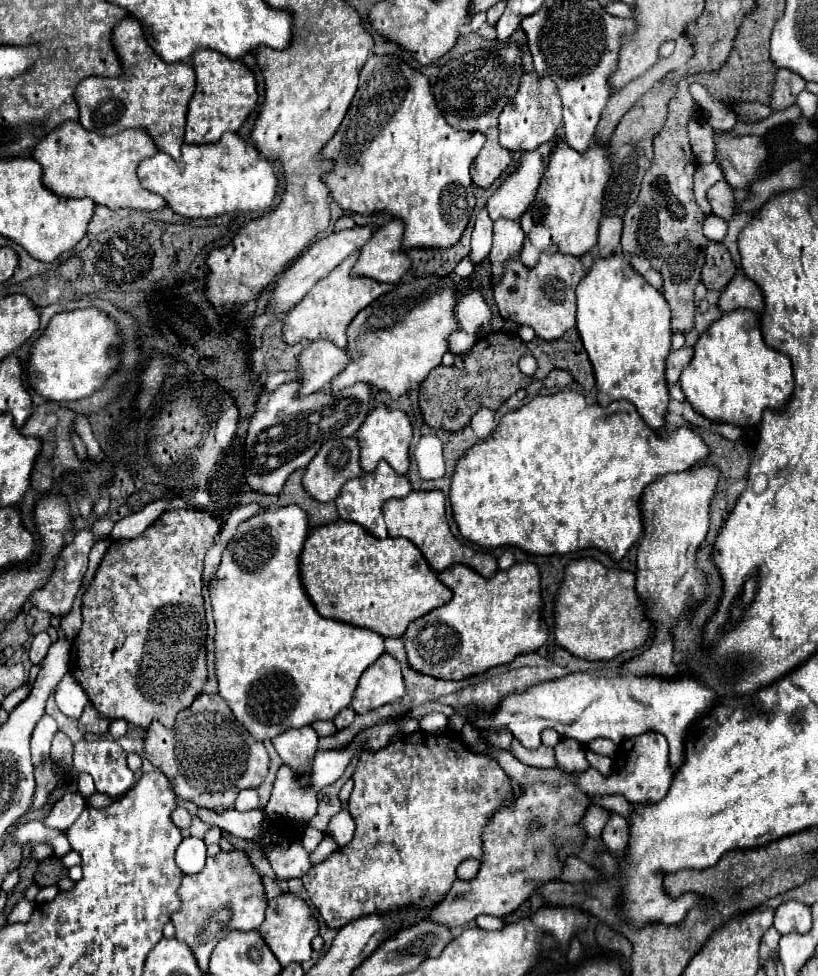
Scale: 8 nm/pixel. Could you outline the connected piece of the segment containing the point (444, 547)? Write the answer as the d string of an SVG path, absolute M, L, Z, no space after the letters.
M413 490L405 498L387 500L383 504L383 514L385 514L389 536L391 538L401 536L401 538L411 540L421 550L425 560L429 560L431 568L435 568L437 572L445 570L447 566L451 566L455 562L461 562L461 564L473 568L475 572L479 572L485 578L491 578L497 572L497 558L493 554L465 546L451 534L447 518L445 518L445 494L441 490L429 490L429 492Z

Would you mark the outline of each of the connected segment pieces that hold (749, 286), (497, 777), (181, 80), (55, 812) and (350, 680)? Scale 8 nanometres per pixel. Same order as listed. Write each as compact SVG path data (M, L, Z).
M737 274L725 286L721 300L719 300L721 312L731 312L731 310L737 310L737 308L749 308L749 310L755 310L757 314L761 314L763 304L765 304L765 298L763 298L759 284L753 282L745 274Z
M447 730L447 736L445 734L435 736L433 746L429 746L427 742L417 744L417 742L411 742L411 740L403 738L403 740L397 740L395 744L385 746L383 750L363 752L361 758L359 758L359 764L355 768L353 782L355 782L355 788L353 788L353 794L349 798L349 814L353 816L355 826L357 826L353 840L347 846L339 848L337 854L329 856L321 864L315 864L303 876L303 884L305 884L305 890L307 890L309 898L311 898L311 902L315 904L319 914L323 916L325 924L331 926L331 928L345 926L345 924L349 924L349 922L353 922L353 920L357 920L361 916L367 916L367 914L375 914L375 912L381 914L381 912L387 912L387 910L393 910L393 908L401 908L401 906L409 906L409 904L411 906L419 906L421 910L427 910L433 904L437 904L441 900L441 896L445 896L445 892L449 892L451 884L457 880L457 876L455 876L457 866L463 860L467 860L467 858L477 858L477 860L483 858L483 830L485 830L485 826L493 818L495 810L499 810L503 804L511 804L513 798L515 798L511 780L505 776L505 772L501 772L499 764L493 758L483 758L483 754L471 750L467 744L461 742L459 734L449 732L449 730Z
M127 16L121 26L117 24L113 42L123 60L123 74L119 78L89 76L81 82L81 88L77 88L81 126L101 136L113 136L127 128L145 128L153 134L161 152L179 158L185 136L187 104L195 92L195 70L187 62L163 62L149 46L141 20L133 16Z
M65 794L55 802L43 824L49 828L67 830L69 824L73 824L73 820L77 820L77 816L81 814L81 808L85 808L85 798L81 794Z
M299 506L261 510L239 524L215 574L211 602L217 626L215 668L219 694L255 740L273 740L291 728L303 728L317 720L335 720L351 704L361 674L385 652L385 638L381 634L323 618L315 610L303 588L299 568L307 536L309 516Z

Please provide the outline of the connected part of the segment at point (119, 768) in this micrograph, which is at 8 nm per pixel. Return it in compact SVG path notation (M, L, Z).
M79 740L73 752L73 766L77 772L89 772L95 780L97 792L117 798L135 782L135 774L127 768L127 752L117 740Z

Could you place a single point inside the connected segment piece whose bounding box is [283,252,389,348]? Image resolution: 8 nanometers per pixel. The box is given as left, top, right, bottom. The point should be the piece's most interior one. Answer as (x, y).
(326, 312)

